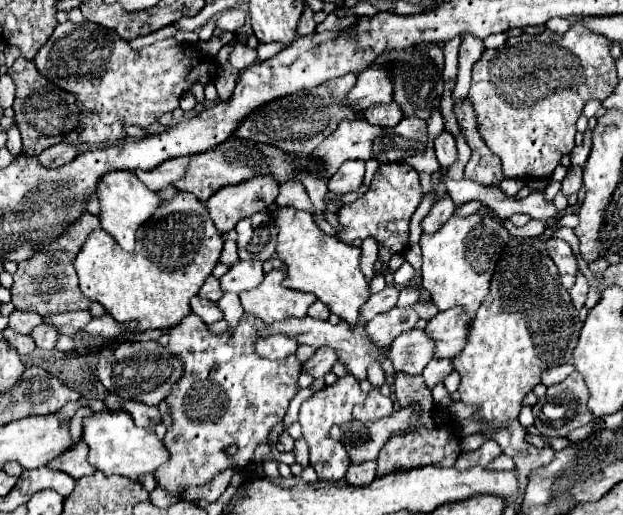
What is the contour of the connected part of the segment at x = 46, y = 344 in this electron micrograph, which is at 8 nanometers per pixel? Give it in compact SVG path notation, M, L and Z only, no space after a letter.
M41 323L39 327L35 327L29 335L35 339L35 345L39 349L55 349L57 339L61 337L61 333L57 329L53 329L51 325L45 325L45 323Z

